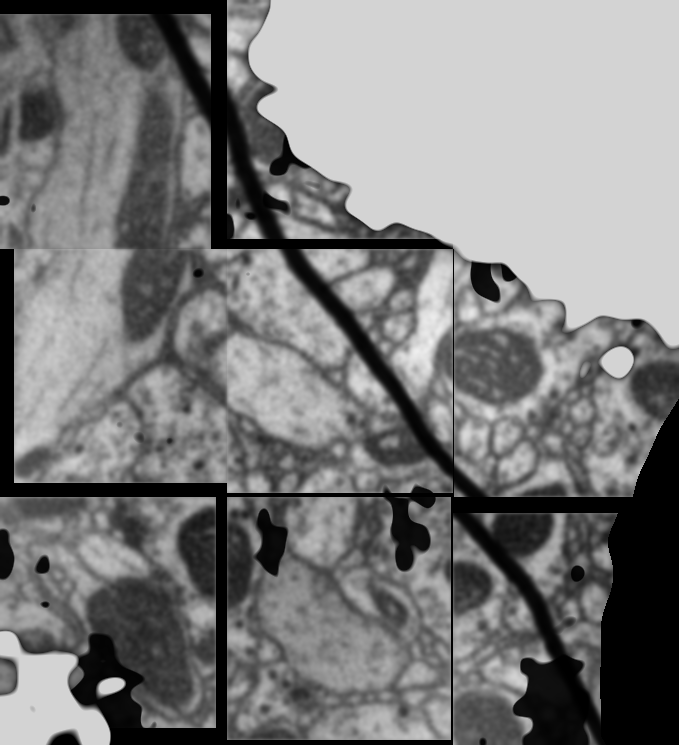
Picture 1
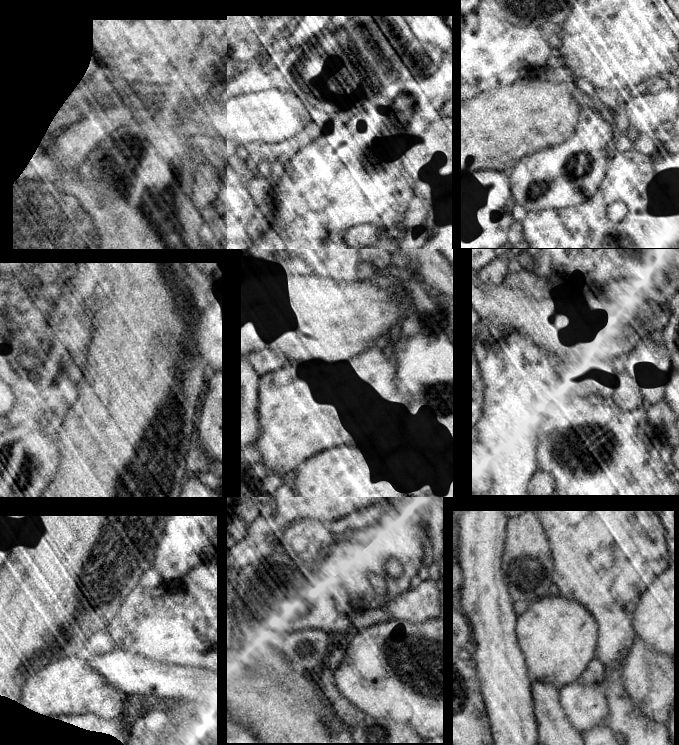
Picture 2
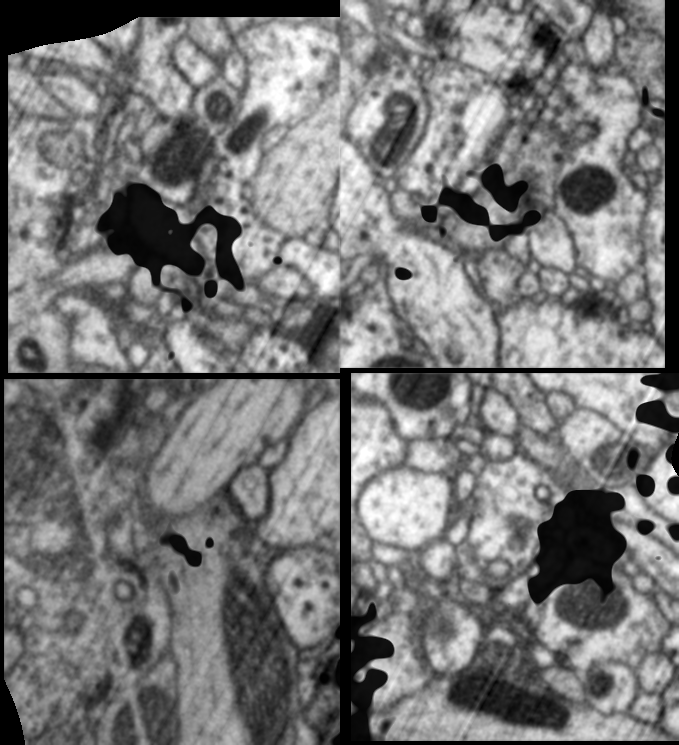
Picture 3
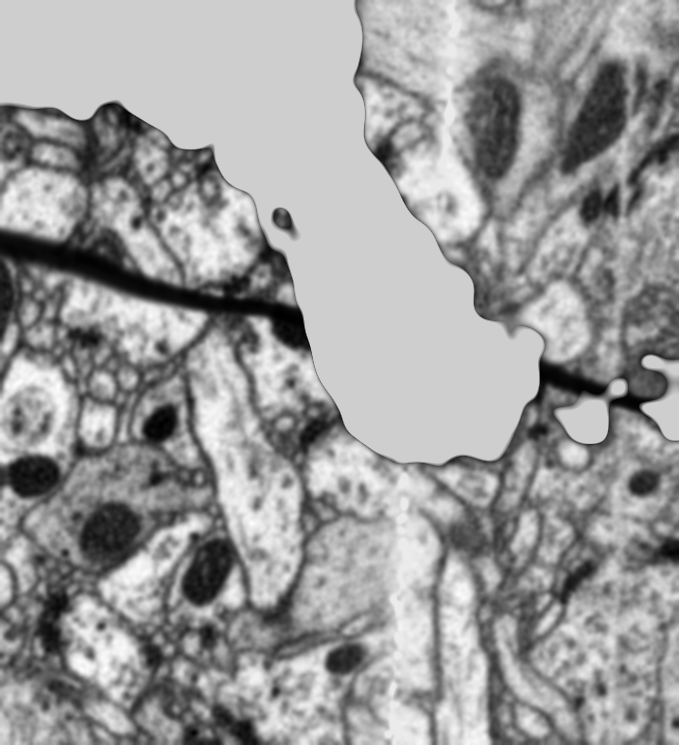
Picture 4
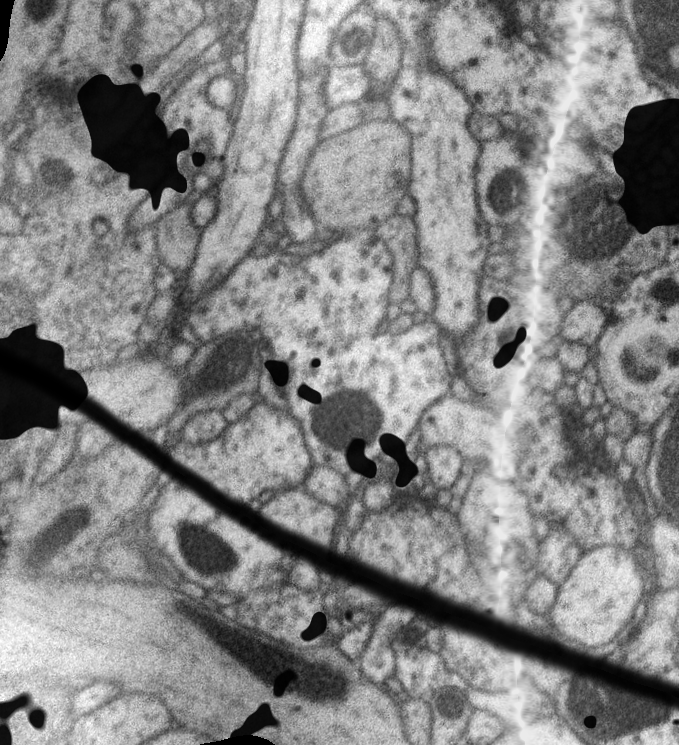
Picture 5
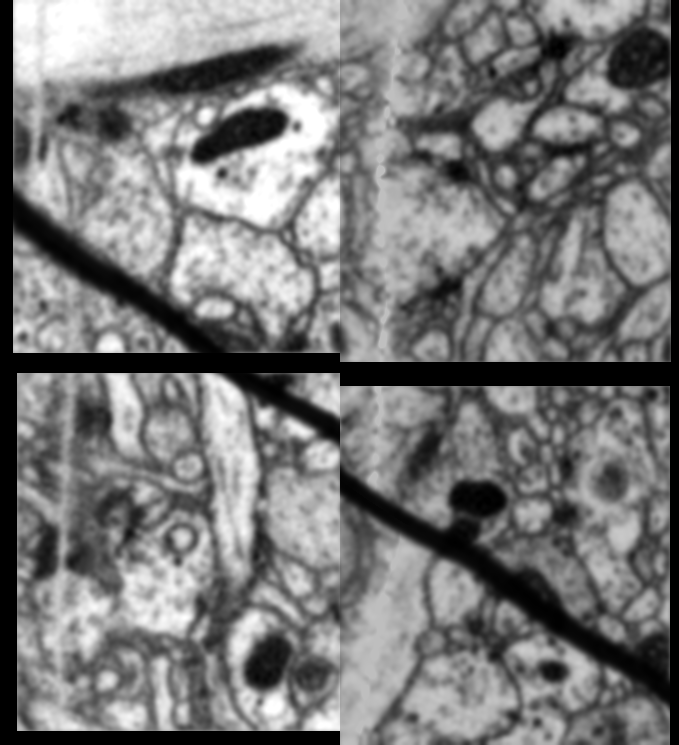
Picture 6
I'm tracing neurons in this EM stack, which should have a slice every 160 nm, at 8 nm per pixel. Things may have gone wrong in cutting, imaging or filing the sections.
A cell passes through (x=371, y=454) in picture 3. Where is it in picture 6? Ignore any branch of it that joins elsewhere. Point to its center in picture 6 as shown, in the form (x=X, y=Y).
(x=215, y=255)

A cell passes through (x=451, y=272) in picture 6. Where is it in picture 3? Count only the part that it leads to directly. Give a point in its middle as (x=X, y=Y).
(x=506, y=489)

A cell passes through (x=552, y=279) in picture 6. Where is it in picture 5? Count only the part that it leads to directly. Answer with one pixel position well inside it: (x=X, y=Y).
(x=558, y=553)

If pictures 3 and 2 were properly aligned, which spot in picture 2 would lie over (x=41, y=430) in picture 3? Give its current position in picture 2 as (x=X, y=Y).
(x=96, y=230)

